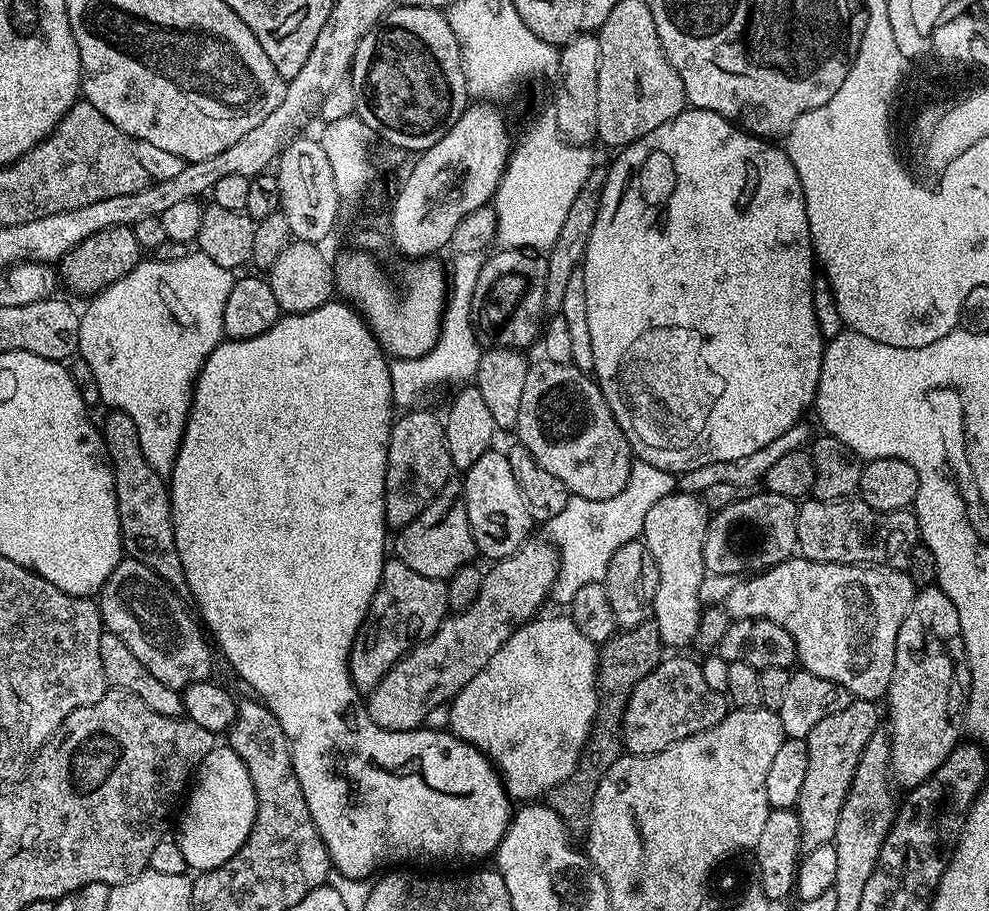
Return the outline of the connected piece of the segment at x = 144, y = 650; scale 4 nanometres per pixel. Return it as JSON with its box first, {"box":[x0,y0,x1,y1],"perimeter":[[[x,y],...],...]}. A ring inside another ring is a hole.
{"box":[98,558,214,690],"perimeter":[[[127,558],[121,559],[98,593],[103,627],[122,638],[138,662],[142,662],[158,682],[166,682],[166,686],[177,690],[209,679],[213,675],[212,652],[214,656],[213,645],[202,631],[197,617],[191,611],[188,613],[180,600],[183,599],[165,580],[158,578],[154,570]]]}

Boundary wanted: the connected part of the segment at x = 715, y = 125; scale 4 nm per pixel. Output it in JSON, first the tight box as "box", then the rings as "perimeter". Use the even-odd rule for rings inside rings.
{"box":[582,106,825,474],"perimeter":[[[691,106],[685,107],[670,122],[662,122],[658,130],[650,130],[642,138],[638,138],[627,148],[619,149],[616,161],[612,168],[607,169],[608,177],[604,183],[604,189],[600,195],[598,216],[594,218],[594,230],[590,230],[588,245],[584,251],[582,275],[586,282],[586,319],[590,322],[590,346],[594,346],[594,379],[600,385],[602,394],[623,429],[624,437],[632,448],[632,455],[636,460],[650,462],[650,466],[658,466],[658,470],[666,470],[673,474],[698,470],[698,466],[710,466],[710,462],[734,462],[738,458],[746,458],[756,451],[762,450],[762,446],[770,446],[778,434],[786,434],[790,426],[801,423],[804,411],[813,407],[816,398],[816,387],[820,381],[822,370],[822,358],[824,357],[825,339],[820,335],[818,322],[814,314],[814,298],[812,297],[812,282],[814,271],[814,253],[812,251],[812,239],[810,238],[810,226],[806,222],[806,206],[802,194],[802,182],[798,178],[798,170],[790,162],[787,151],[783,147],[775,148],[775,143],[767,139],[754,136],[745,132],[743,128],[735,125],[732,121],[722,118],[722,114],[714,114],[714,110],[702,110]]]}

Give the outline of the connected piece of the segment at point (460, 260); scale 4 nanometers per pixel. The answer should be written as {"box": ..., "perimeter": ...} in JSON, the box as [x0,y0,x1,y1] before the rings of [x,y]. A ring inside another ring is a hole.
{"box":[388,254,481,410],"perimeter":[[[477,254],[456,256],[450,264],[450,287],[448,302],[444,310],[444,325],[440,327],[438,342],[425,356],[409,360],[393,359],[388,365],[390,370],[390,386],[392,387],[392,403],[397,409],[412,410],[431,388],[439,384],[456,384],[468,382],[475,377],[480,365],[481,349],[475,343],[468,344],[468,332],[473,331],[472,295],[476,279],[480,273],[481,257]]]}

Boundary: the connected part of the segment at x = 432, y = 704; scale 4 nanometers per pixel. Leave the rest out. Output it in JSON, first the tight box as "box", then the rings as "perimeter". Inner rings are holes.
{"box":[366,538,560,734],"perimeter":[[[529,538],[514,555],[495,561],[491,567],[484,572],[482,590],[474,603],[463,612],[445,616],[440,629],[429,640],[423,640],[408,651],[384,675],[382,682],[367,693],[366,707],[377,726],[397,734],[408,734],[424,724],[430,710],[451,702],[466,682],[498,654],[512,633],[541,611],[539,608],[544,599],[549,599],[556,581],[560,556],[547,539]]]}

